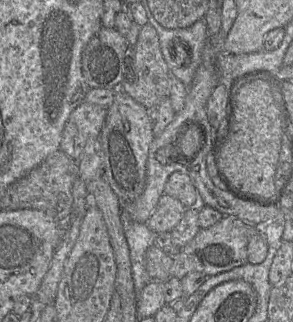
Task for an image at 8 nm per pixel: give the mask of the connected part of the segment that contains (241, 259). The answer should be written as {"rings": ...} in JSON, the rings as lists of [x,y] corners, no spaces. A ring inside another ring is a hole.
{"rings":[[[223,216],[211,227],[200,229],[182,249],[174,249],[170,277],[182,279],[190,272],[202,272],[213,276],[247,263],[247,245],[250,236],[259,231],[255,225],[234,216]]]}

